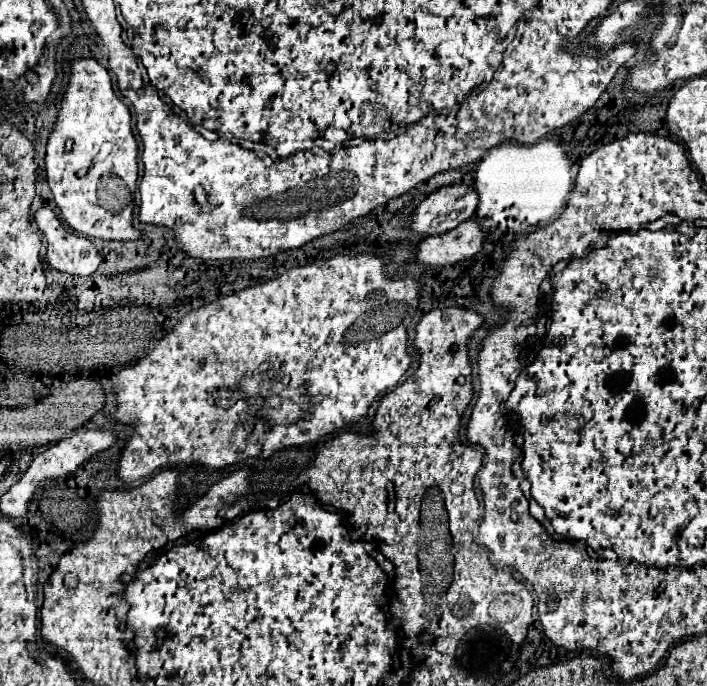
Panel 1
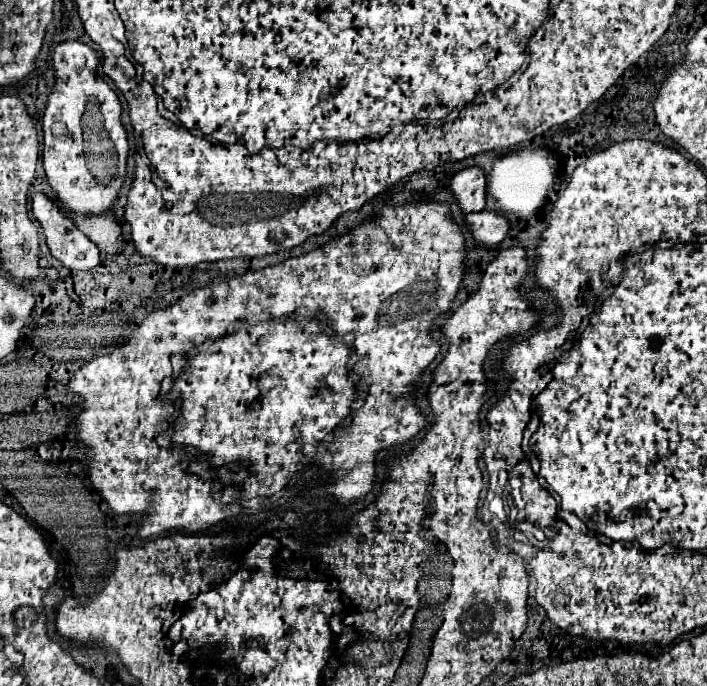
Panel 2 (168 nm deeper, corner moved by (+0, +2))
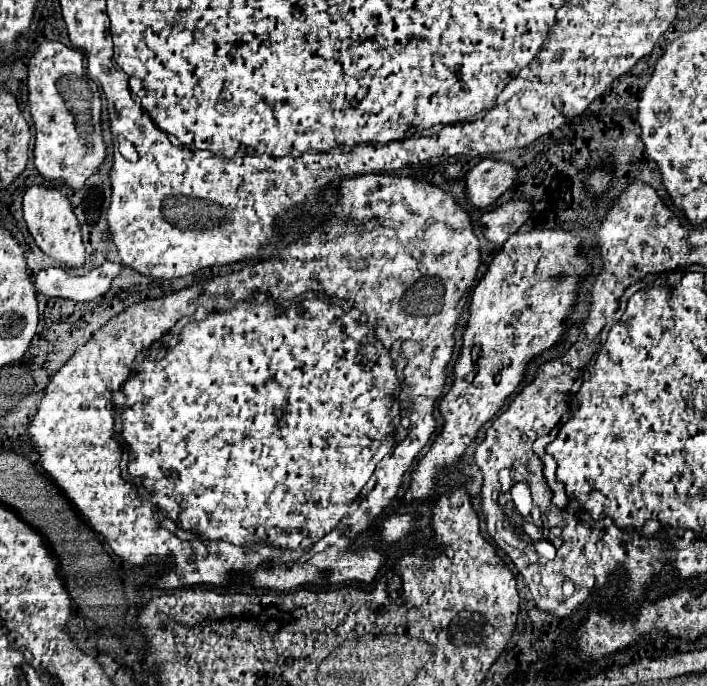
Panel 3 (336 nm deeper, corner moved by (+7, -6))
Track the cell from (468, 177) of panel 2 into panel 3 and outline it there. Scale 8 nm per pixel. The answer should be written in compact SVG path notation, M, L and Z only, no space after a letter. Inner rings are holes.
M483 159L465 177L467 199L471 205L483 209L513 187L517 169L511 163L497 159Z

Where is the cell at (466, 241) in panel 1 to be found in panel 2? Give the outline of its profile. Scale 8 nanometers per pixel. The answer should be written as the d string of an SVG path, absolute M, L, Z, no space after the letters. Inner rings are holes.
M486 209L468 215L466 225L470 229L474 245L478 245L478 247L498 245L508 233L506 217L492 213L492 211L486 211Z

